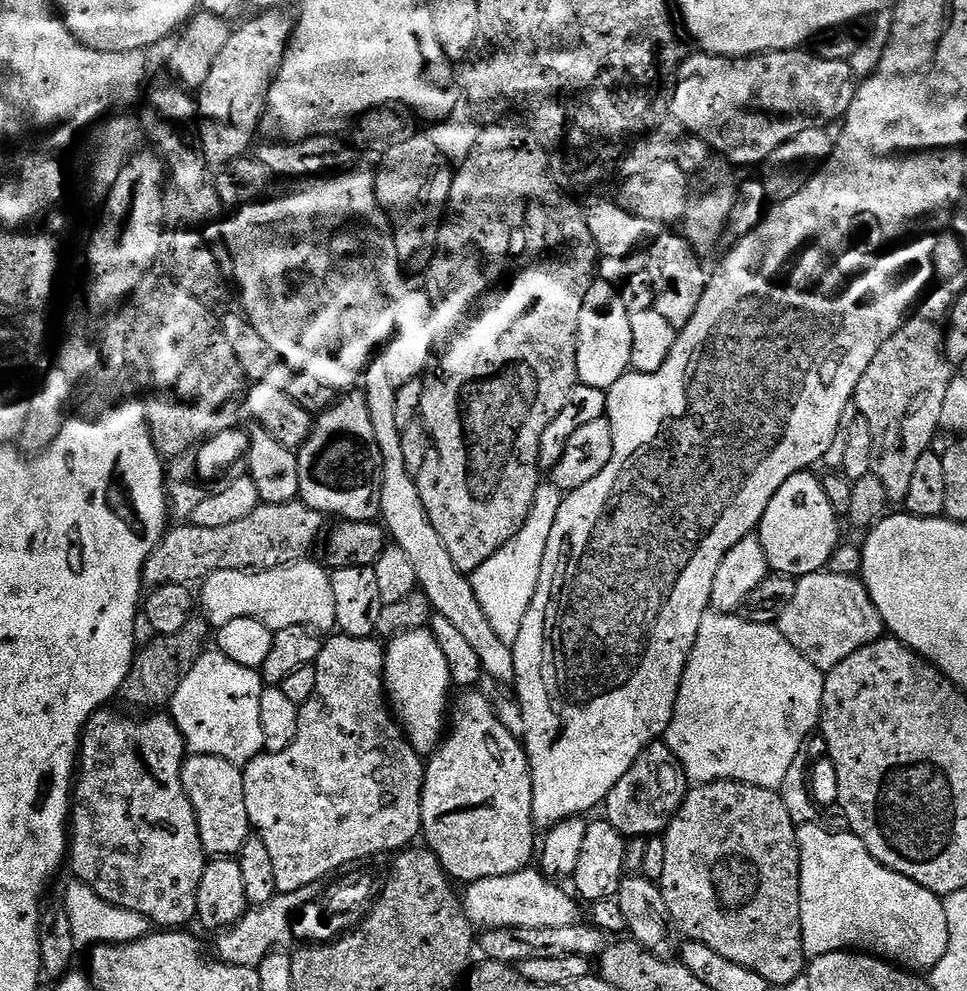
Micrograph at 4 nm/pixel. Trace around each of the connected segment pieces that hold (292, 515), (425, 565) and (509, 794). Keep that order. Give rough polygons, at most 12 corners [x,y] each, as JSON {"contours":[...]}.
{"contours":[[[265,504],[221,528],[173,527],[144,564],[149,589],[230,570],[289,568],[321,513]],[[383,363],[362,377],[380,451],[379,519],[435,615],[487,679],[515,685],[514,654],[454,566],[406,470]],[[480,690],[420,791],[456,882],[533,863],[528,753]]]}

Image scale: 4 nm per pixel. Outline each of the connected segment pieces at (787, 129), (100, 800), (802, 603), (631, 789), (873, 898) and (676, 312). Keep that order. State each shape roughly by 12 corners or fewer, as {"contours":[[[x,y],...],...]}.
{"contours":[[[843,63],[680,65],[670,116],[732,164],[839,121]],[[168,714],[84,726],[66,857],[176,930],[206,853]],[[863,579],[796,580],[780,633],[815,668],[885,635]],[[667,743],[622,774],[606,819],[625,838],[667,833],[690,781]],[[799,825],[809,957],[931,970],[944,901],[855,832]],[[683,235],[647,249],[656,307],[674,329],[694,318],[706,283]]]}

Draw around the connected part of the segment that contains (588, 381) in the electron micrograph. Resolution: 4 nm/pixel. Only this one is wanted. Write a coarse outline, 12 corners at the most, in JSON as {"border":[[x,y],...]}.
{"border":[[597,279],[578,318],[577,381],[612,388],[632,368],[632,317]]}

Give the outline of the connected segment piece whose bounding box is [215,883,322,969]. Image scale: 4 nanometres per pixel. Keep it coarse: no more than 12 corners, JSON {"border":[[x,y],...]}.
{"border":[[320,884],[277,893],[221,931],[215,955],[259,969],[294,944],[292,920]]}

